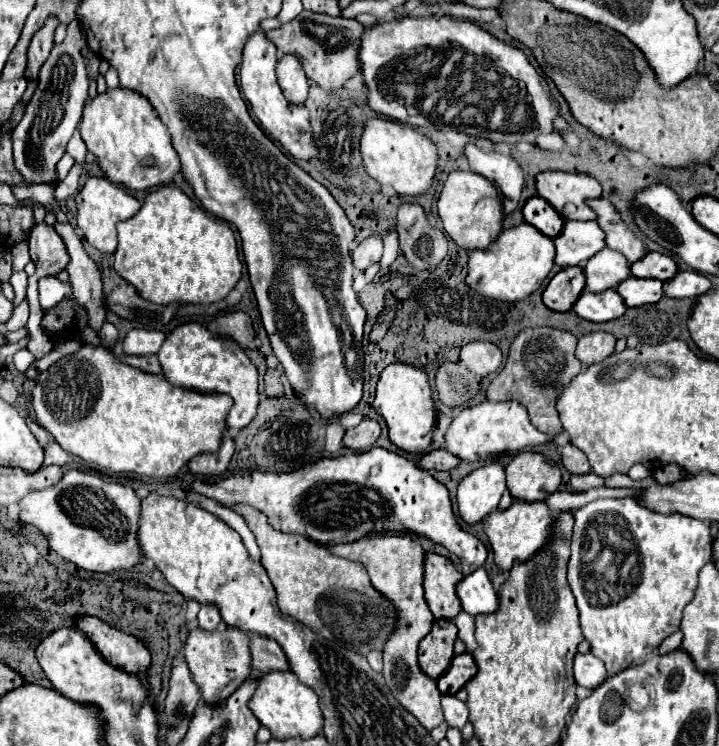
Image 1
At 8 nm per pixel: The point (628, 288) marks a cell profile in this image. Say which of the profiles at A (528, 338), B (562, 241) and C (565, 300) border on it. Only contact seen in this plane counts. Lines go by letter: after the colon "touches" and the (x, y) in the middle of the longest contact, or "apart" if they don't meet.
A: apart
B: apart
C: apart

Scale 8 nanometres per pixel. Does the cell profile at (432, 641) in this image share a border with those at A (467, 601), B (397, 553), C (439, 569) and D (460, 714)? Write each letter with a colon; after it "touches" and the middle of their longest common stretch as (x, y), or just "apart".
A: apart
B: touches (417, 653)
C: touches (444, 618)
D: apart

